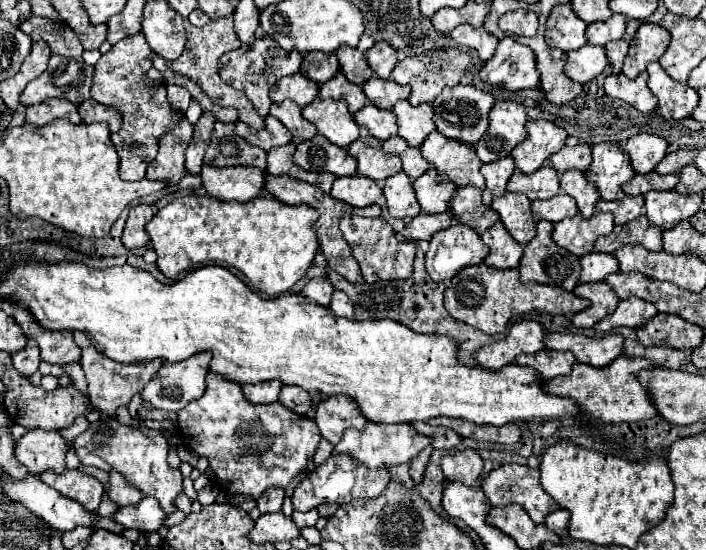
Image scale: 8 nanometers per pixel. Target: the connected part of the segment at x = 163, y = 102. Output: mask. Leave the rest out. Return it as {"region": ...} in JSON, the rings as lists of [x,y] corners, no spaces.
{"region":[[[139,31],[137,35],[125,37],[119,43],[115,43],[113,49],[101,55],[101,59],[95,65],[91,97],[95,101],[117,107],[117,111],[121,111],[123,115],[123,127],[121,131],[111,133],[111,141],[121,157],[119,175],[125,181],[141,181],[145,177],[149,163],[157,155],[157,139],[161,137],[161,131],[177,123],[177,115],[173,115],[165,95],[165,85],[145,75],[147,69],[153,67],[151,59],[153,51],[149,49],[145,35]]]}

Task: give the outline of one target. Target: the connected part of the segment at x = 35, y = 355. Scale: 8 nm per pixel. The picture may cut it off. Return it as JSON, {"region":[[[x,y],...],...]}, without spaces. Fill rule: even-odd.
{"region":[[[27,339],[27,347],[13,353],[13,367],[23,375],[33,375],[37,371],[39,363],[41,363],[39,347],[37,347],[37,343],[33,343],[33,339]]]}

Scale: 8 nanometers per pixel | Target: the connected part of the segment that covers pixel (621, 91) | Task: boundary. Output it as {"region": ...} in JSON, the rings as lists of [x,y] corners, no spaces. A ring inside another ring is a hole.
{"region":[[[623,73],[605,77],[605,93],[609,97],[623,99],[643,113],[651,113],[657,107],[657,97],[647,87],[647,73],[639,73],[635,79],[625,77]]]}

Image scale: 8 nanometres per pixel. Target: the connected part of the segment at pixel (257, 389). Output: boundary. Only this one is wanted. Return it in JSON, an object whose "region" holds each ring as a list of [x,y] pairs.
{"region":[[[263,381],[255,385],[243,385],[243,393],[251,403],[275,403],[281,387],[281,381]]]}

